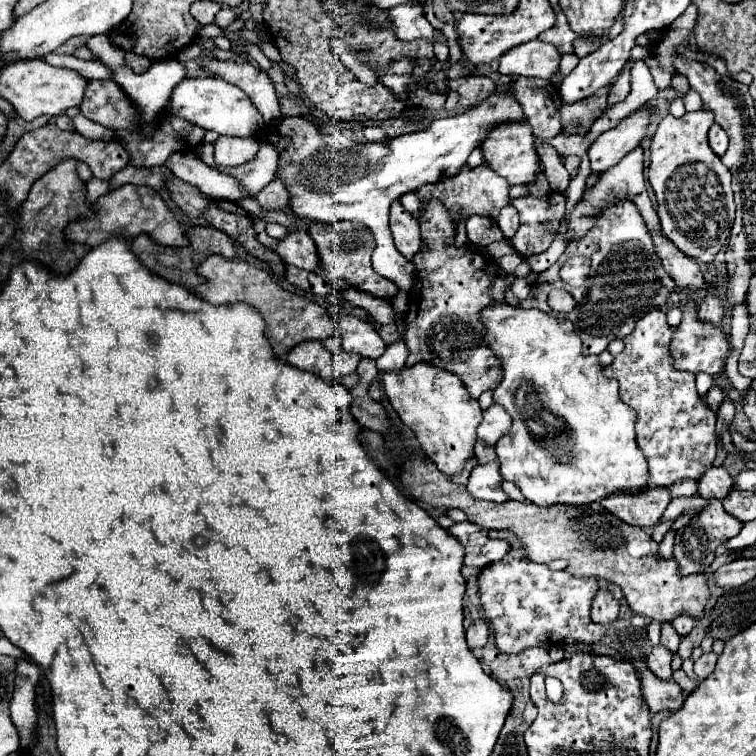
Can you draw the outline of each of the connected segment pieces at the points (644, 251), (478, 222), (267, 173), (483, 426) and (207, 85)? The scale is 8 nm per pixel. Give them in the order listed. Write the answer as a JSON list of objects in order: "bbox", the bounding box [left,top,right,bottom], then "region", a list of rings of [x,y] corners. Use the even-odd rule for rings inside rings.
[{"bbox":[520,201,676,355],"region":[[[618,201],[610,209],[602,211],[596,219],[594,229],[580,239],[580,243],[568,243],[562,257],[552,265],[550,269],[542,271],[534,283],[534,287],[540,293],[530,295],[530,303],[520,303],[522,309],[536,307],[540,311],[552,313],[550,307],[546,307],[546,295],[552,289],[564,289],[568,291],[574,301],[576,309],[568,313],[568,319],[576,325],[578,335],[584,339],[582,351],[584,355],[600,355],[606,351],[608,343],[614,339],[624,339],[628,333],[632,333],[638,319],[648,313],[650,309],[662,307],[670,293],[676,291],[676,285],[672,277],[662,269],[662,261],[654,251],[652,239],[648,235],[646,223],[642,221],[642,215],[638,213],[636,205],[630,201]],[[574,255],[586,255],[592,259],[592,273],[610,273],[610,275],[594,275],[588,277],[586,285],[580,289],[566,289],[568,285],[562,285],[562,279],[558,277],[558,267]]]},{"bbox":[466,215,502,247],"region":[[[474,215],[466,221],[466,231],[468,231],[468,239],[480,247],[486,247],[486,245],[502,239],[502,233],[500,233],[496,221],[490,221],[490,219],[478,217],[478,215]]]},{"bbox":[226,145,278,197],"region":[[[262,145],[258,155],[238,167],[226,167],[226,173],[232,173],[232,177],[238,177],[242,185],[246,185],[246,193],[250,197],[256,197],[276,175],[278,169],[278,153],[272,145]]]},{"bbox":[478,405,510,445],"region":[[[490,405],[486,411],[484,411],[484,419],[482,423],[478,425],[478,437],[488,443],[488,445],[494,445],[502,435],[508,433],[510,429],[510,415],[508,411],[502,407],[502,405]]]},{"bbox":[168,77,264,137],"region":[[[198,77],[198,79],[186,79],[180,81],[170,95],[168,101],[168,111],[174,113],[176,117],[186,119],[192,125],[198,125],[202,129],[216,131],[218,135],[230,135],[230,137],[250,137],[250,135],[260,135],[264,131],[264,119],[254,109],[252,101],[242,93],[242,89],[214,79],[214,77]]]}]

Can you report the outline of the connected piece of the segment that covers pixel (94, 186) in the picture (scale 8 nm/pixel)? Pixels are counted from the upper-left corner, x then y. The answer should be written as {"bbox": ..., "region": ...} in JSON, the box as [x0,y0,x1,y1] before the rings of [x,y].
{"bbox":[86,177,109,204],"region":[[[93,177],[86,182],[86,188],[86,199],[89,204],[93,204],[100,196],[109,191],[109,182]]]}

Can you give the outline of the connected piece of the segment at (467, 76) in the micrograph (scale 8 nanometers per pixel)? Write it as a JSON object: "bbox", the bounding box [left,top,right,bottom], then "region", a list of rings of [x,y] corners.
{"bbox":[450,63,496,109],"region":[[[462,63],[450,65],[450,89],[460,95],[460,103],[464,109],[480,105],[494,93],[496,83],[490,77],[470,73]]]}

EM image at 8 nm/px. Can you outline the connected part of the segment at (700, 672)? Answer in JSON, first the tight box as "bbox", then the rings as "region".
{"bbox":[694,651,718,679],"region":[[[714,651],[702,653],[702,657],[694,663],[694,673],[696,673],[696,677],[698,677],[698,679],[706,679],[706,677],[714,671],[716,659],[718,659],[718,655],[716,655]]]}

